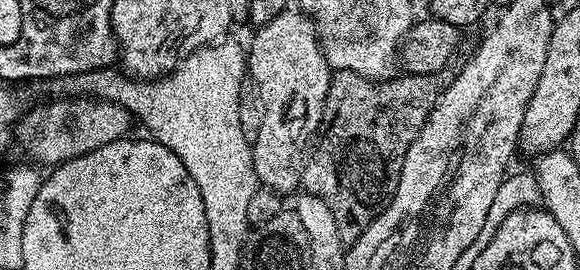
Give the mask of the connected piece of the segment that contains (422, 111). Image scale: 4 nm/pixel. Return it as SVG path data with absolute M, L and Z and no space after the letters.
M335 71L332 74L327 104L323 106L321 130L310 148L301 187L306 194L321 197L321 201L333 209L333 217L337 217L344 240L358 239L360 233L393 201L401 181L405 153L409 153L409 145L413 145L421 133L433 106L431 83L426 75L410 73L382 81L366 79L352 71Z

